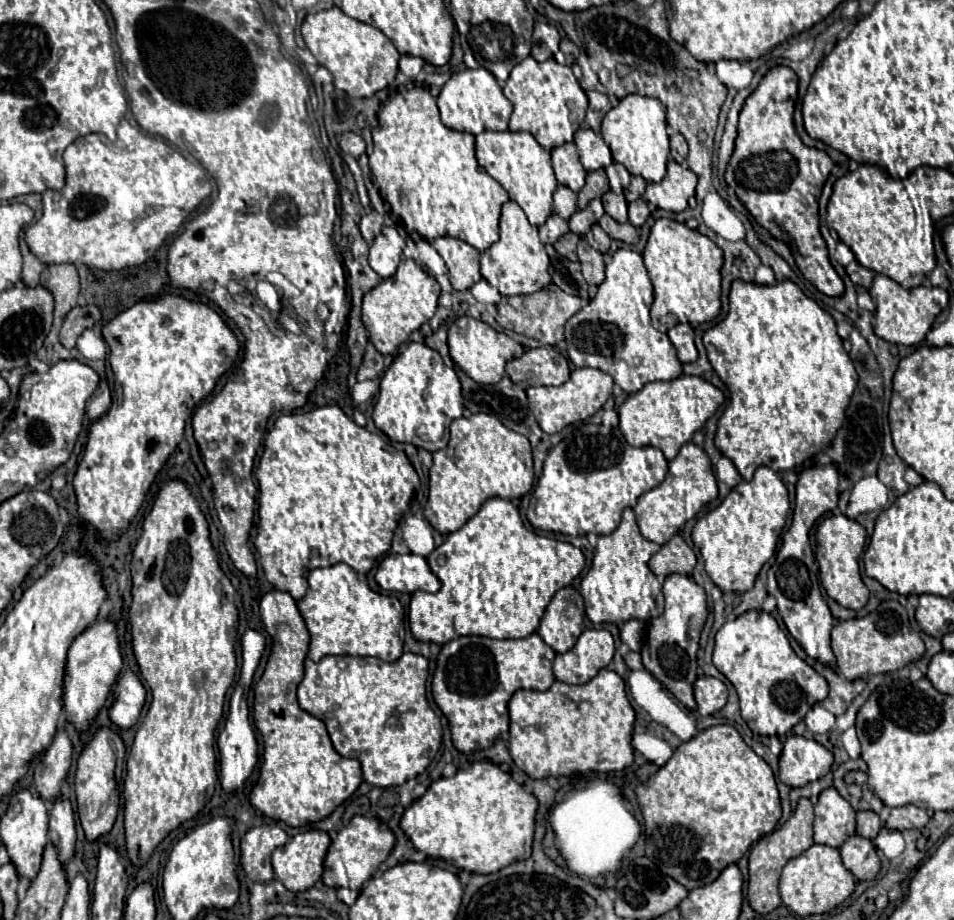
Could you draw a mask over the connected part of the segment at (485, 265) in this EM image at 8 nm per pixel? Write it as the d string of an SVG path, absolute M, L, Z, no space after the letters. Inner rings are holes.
M515 202L503 204L501 210L501 238L481 254L481 276L499 290L501 296L533 294L551 284L549 256L539 240L537 228L529 224L525 212Z

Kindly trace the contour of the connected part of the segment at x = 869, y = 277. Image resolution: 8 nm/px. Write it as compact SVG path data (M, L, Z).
M851 262L845 270L847 270L847 274L849 274L849 278L851 278L853 284L859 284L859 286L863 286L867 290L871 288L873 278L875 278L875 272L873 270L867 270L867 268L859 266L859 262Z

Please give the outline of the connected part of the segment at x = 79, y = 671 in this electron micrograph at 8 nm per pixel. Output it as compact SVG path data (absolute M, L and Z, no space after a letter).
M109 616L91 624L73 640L67 656L67 668L65 668L63 706L67 712L67 720L71 720L79 730L87 730L93 716L105 704L109 688L115 682L121 670L121 664L123 664L123 658L119 650L119 634L117 634L115 622Z

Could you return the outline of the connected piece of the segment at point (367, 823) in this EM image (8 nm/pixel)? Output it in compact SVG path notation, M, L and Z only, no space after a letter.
M355 816L345 828L339 830L337 838L331 842L329 850L327 850L327 858L323 864L323 884L329 888L351 888L351 890L359 890L379 868L379 864L389 856L391 848L395 844L395 836L393 832L381 824L377 818L363 818L363 816Z

